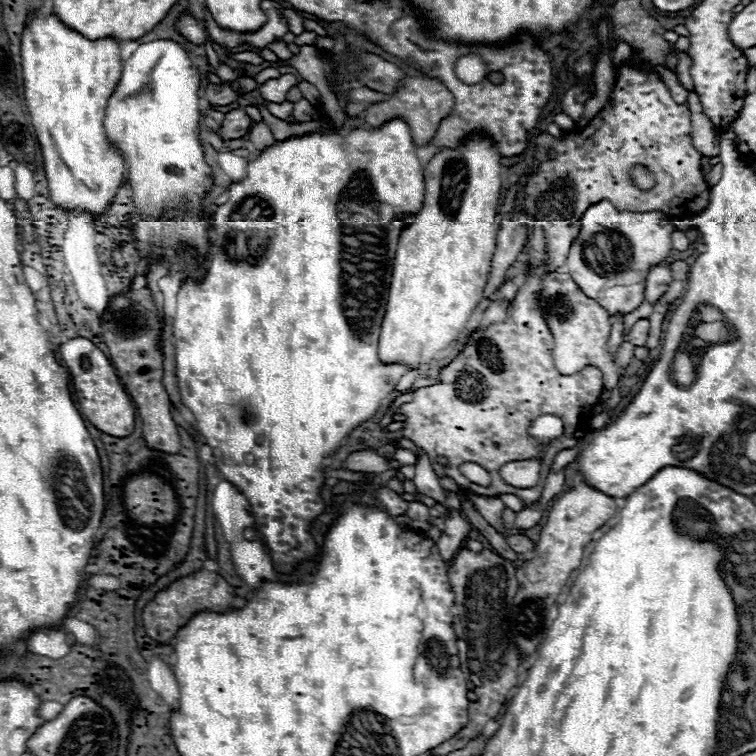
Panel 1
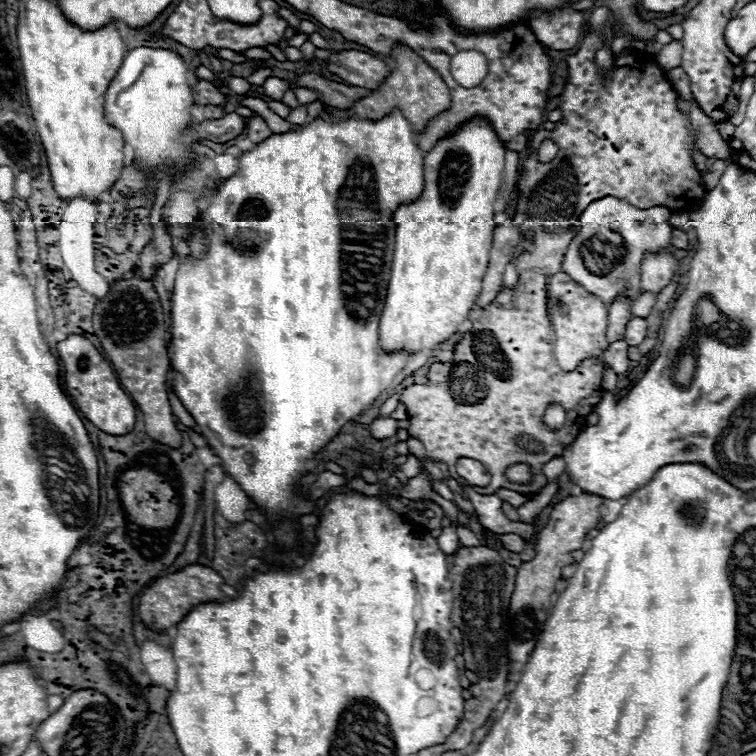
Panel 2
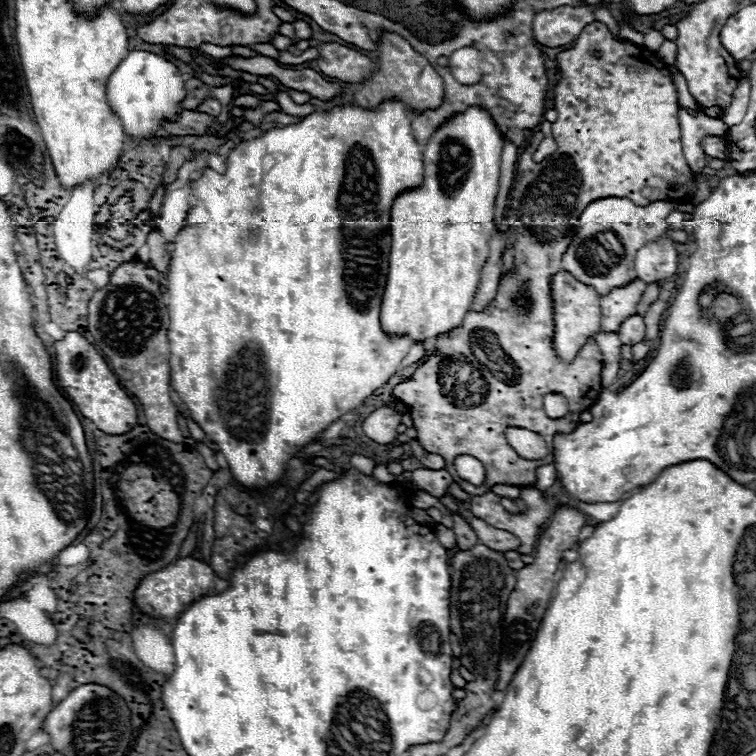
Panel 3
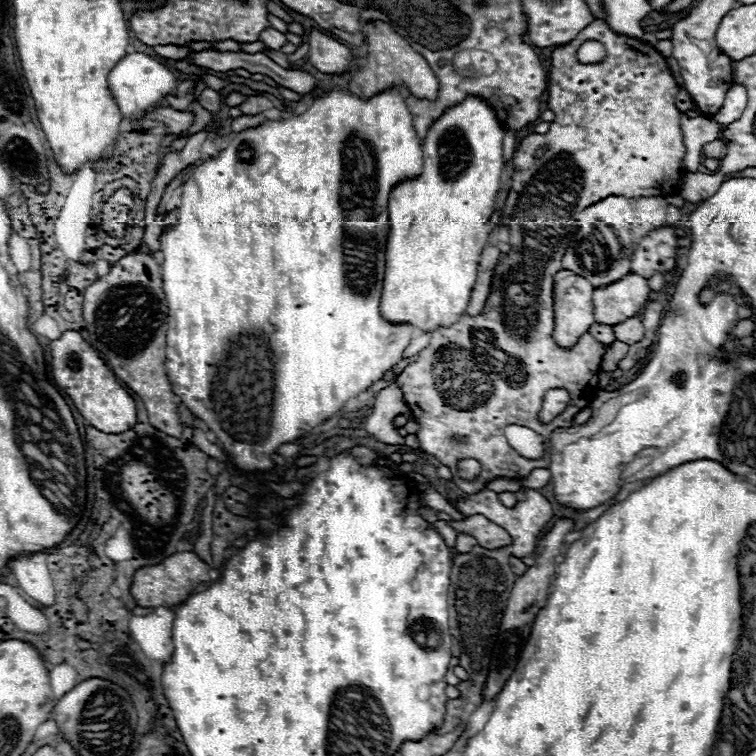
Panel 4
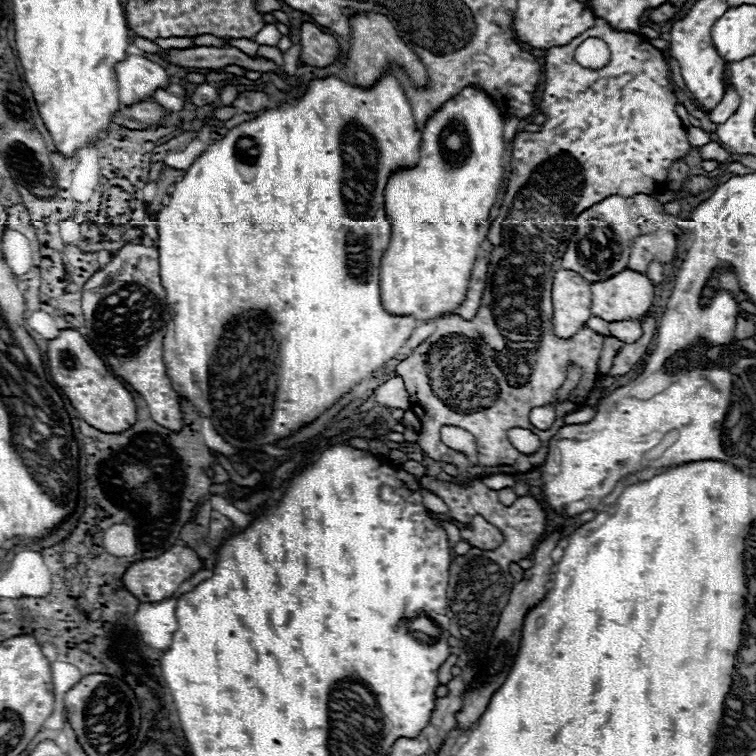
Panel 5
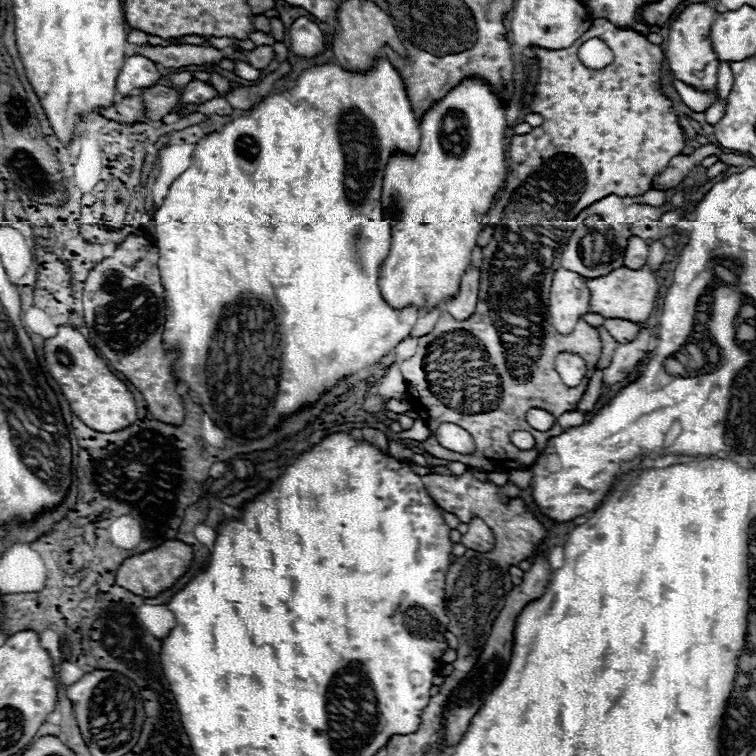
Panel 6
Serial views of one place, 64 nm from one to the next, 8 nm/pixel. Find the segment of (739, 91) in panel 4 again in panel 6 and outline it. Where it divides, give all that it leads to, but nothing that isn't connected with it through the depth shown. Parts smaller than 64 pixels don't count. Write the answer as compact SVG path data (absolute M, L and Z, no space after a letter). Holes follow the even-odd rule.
M724 98L724 100L718 100L716 104L712 104L712 106L710 106L710 108L704 112L704 114L706 114L706 122L714 126L714 124L716 124L716 122L718 122L718 120L724 116L726 106L728 106L728 100L726 100L726 98Z

